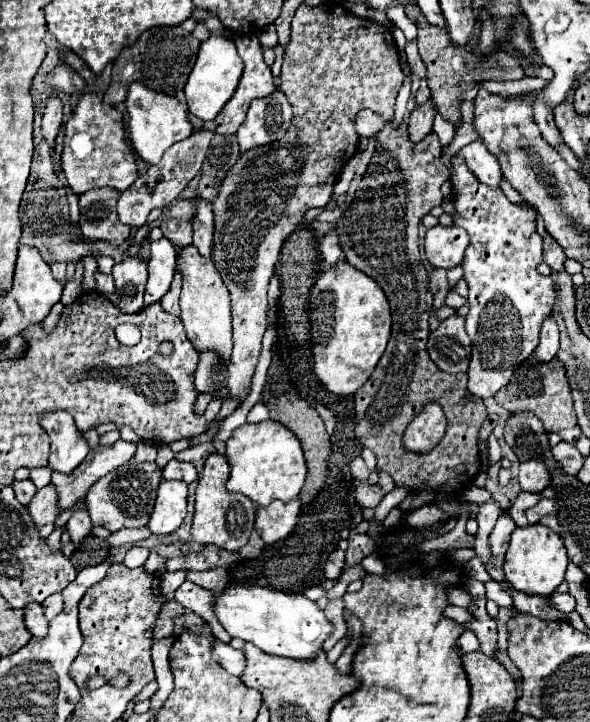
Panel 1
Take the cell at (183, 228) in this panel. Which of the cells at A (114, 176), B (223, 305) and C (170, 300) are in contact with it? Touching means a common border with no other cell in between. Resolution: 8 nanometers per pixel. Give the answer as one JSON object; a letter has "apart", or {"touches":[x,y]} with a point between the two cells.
{"A":"apart","B":{"touches":[183,245]},"C":"apart"}

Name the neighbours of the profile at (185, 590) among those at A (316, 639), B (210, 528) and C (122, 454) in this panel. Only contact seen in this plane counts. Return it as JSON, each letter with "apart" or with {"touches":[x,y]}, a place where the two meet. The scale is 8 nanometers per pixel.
{"A":{"touches":[219,619]},"B":"apart","C":"apart"}

